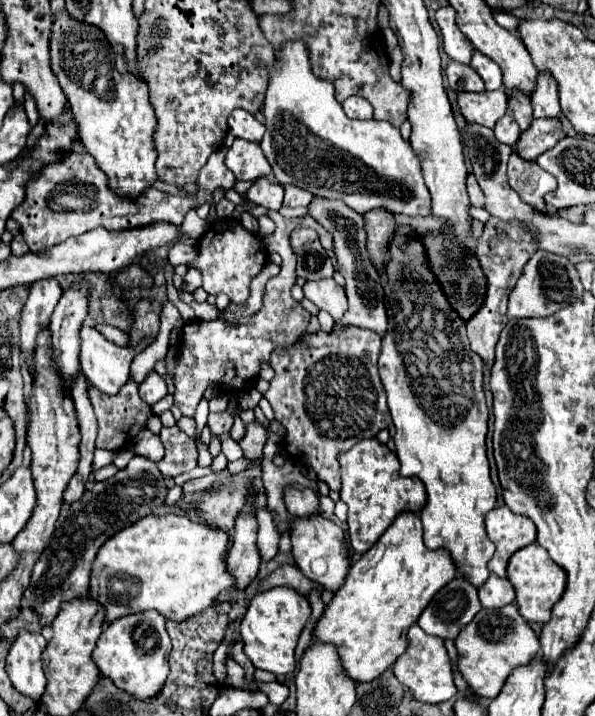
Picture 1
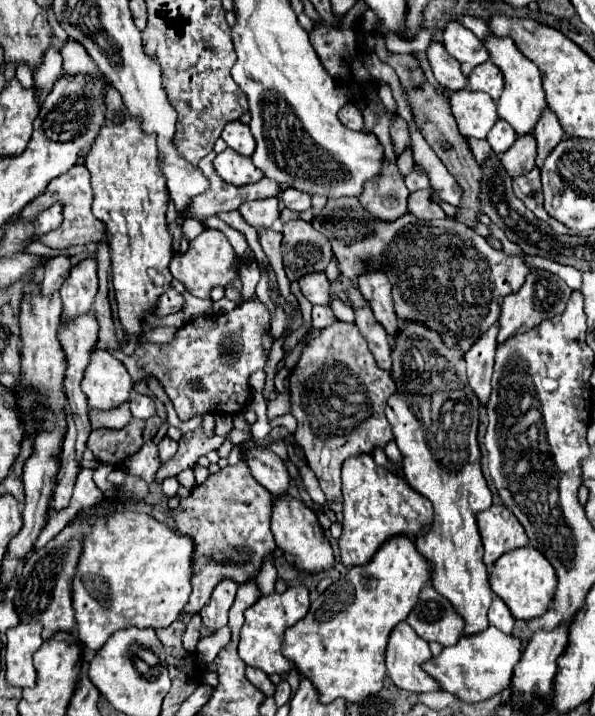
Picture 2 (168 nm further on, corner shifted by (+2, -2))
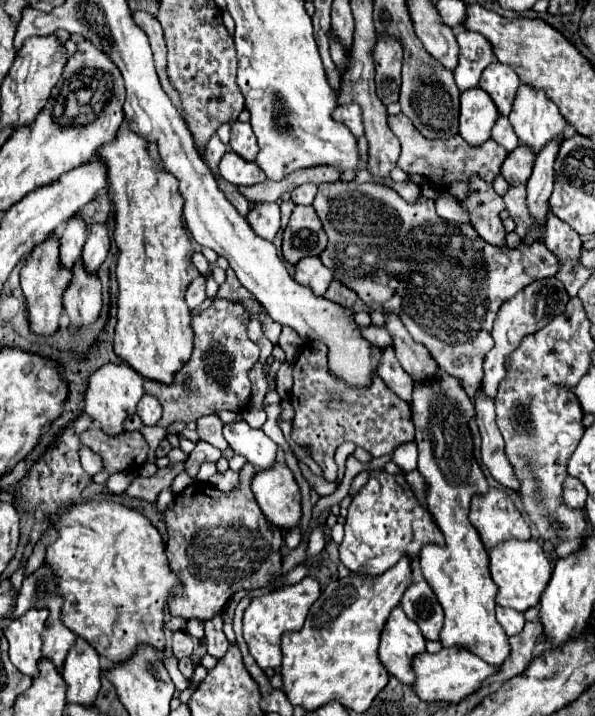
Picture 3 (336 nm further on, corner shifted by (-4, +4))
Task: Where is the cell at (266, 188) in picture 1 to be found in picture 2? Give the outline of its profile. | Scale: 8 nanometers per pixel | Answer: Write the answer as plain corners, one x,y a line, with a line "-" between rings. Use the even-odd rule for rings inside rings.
278,198
246,202
240,206
240,214
256,230
270,228
274,224
274,220
278,218

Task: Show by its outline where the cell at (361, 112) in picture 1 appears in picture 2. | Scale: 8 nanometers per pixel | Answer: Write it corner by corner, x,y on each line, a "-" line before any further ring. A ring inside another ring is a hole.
346,104
340,112
338,112
338,120
350,128
350,130
362,130
364,120
362,120
362,112
354,106
354,104

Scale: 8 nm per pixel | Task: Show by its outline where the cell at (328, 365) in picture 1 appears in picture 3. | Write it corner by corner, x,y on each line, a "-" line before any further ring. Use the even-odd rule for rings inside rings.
312,340
302,348
294,364
294,380
302,380
304,392
302,396
296,392
290,400
296,412
292,438
296,444
312,444
312,458
322,466
326,480
336,480
338,466
334,452
346,440
366,444
366,452
376,458
392,454
400,444
414,440
408,402
398,398
378,374
374,374
372,384
364,388
348,386
342,378
336,378
328,370
328,348
324,342

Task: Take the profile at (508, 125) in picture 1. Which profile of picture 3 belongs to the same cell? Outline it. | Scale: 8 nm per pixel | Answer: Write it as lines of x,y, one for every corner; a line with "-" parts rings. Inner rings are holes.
500,116
498,118
498,122
494,124
494,128
492,128
492,138
500,144
500,146
504,146
506,148
506,152
512,152
514,148
518,148
518,138
516,138
516,134
512,132
512,124
510,124
510,120
506,118
506,116

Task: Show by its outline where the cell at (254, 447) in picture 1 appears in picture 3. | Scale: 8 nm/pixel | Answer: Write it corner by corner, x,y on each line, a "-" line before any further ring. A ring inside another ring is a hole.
246,464
240,470
240,484
230,492
220,492
208,484
196,484
176,494
174,508
166,512
166,546
172,558
172,570
176,570
184,582
184,594
168,604
172,616
206,622
216,610
224,610
236,592
262,588
280,574
280,546
284,538
280,528
264,518
252,494
250,486
254,476
256,468

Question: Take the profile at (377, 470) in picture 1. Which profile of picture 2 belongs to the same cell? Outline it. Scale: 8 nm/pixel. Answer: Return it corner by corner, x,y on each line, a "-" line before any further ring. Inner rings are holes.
354,456
342,464
342,496
344,520
338,546
344,566
368,564
372,560
372,554
386,540
398,534
416,538
432,524
434,514
430,500
412,490
404,478
396,476
388,468
376,466
372,456

